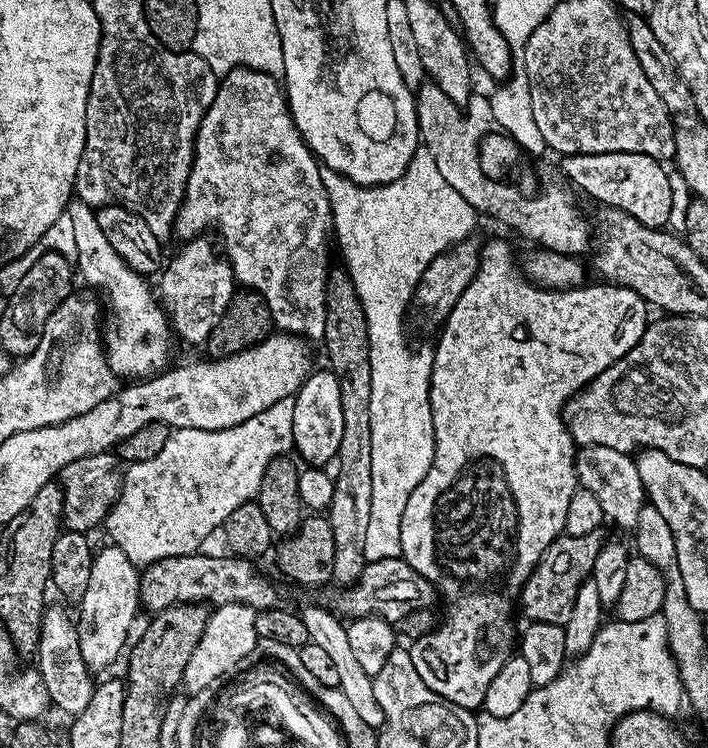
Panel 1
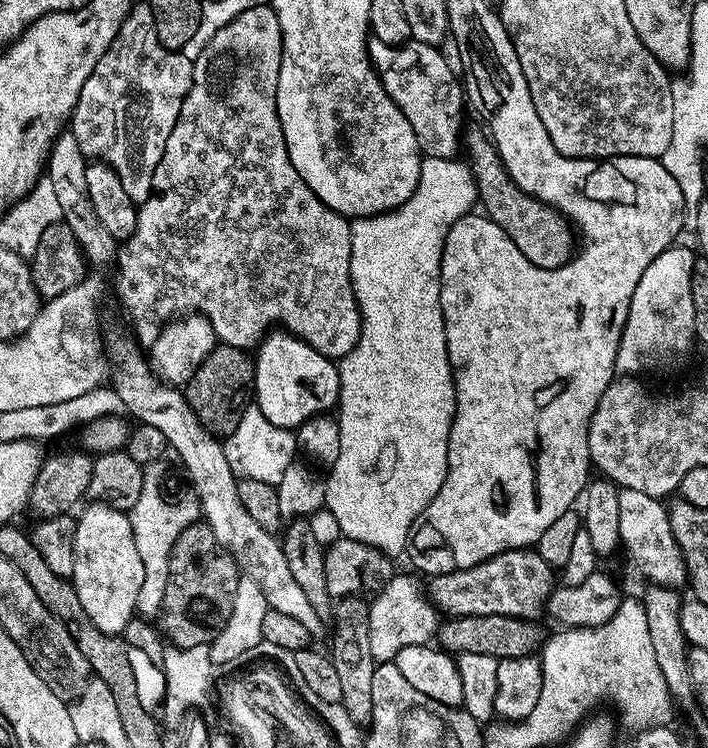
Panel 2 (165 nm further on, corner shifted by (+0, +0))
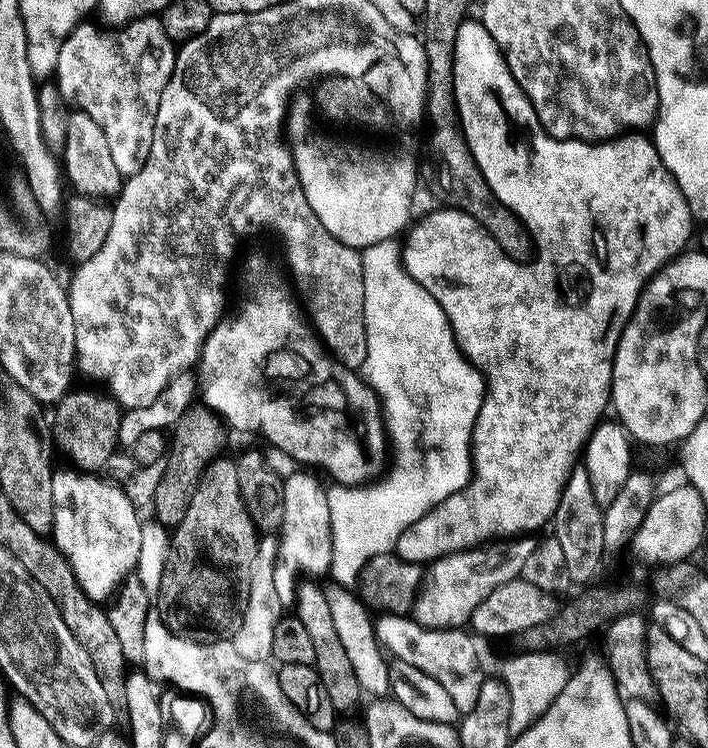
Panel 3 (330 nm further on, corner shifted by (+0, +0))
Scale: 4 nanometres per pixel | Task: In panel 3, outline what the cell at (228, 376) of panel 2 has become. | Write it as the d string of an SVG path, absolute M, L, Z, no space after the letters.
M191 406L182 414L170 432L170 447L163 461L164 472L155 490L153 509L170 524L177 524L188 509L188 503L196 492L204 473L212 461L221 455L224 443L228 440L229 429L225 421L207 406Z

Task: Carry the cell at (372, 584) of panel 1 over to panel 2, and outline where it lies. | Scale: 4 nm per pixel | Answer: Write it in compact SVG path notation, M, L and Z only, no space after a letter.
M513 548L511 552L503 552L492 556L478 566L470 566L453 572L441 572L427 581L428 599L436 605L441 613L449 617L466 615L508 615L510 618L533 620L543 617L548 607L548 599L554 587L552 581L554 568L547 564L536 550Z

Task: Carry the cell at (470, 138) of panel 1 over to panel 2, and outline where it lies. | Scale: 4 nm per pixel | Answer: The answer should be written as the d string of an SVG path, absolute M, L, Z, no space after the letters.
M375 38L368 42L368 56L372 65L390 98L402 110L402 114L406 114L406 122L414 126L421 153L451 160L462 148L466 89L457 69L448 65L447 58L440 51L434 44L409 42L397 46Z

